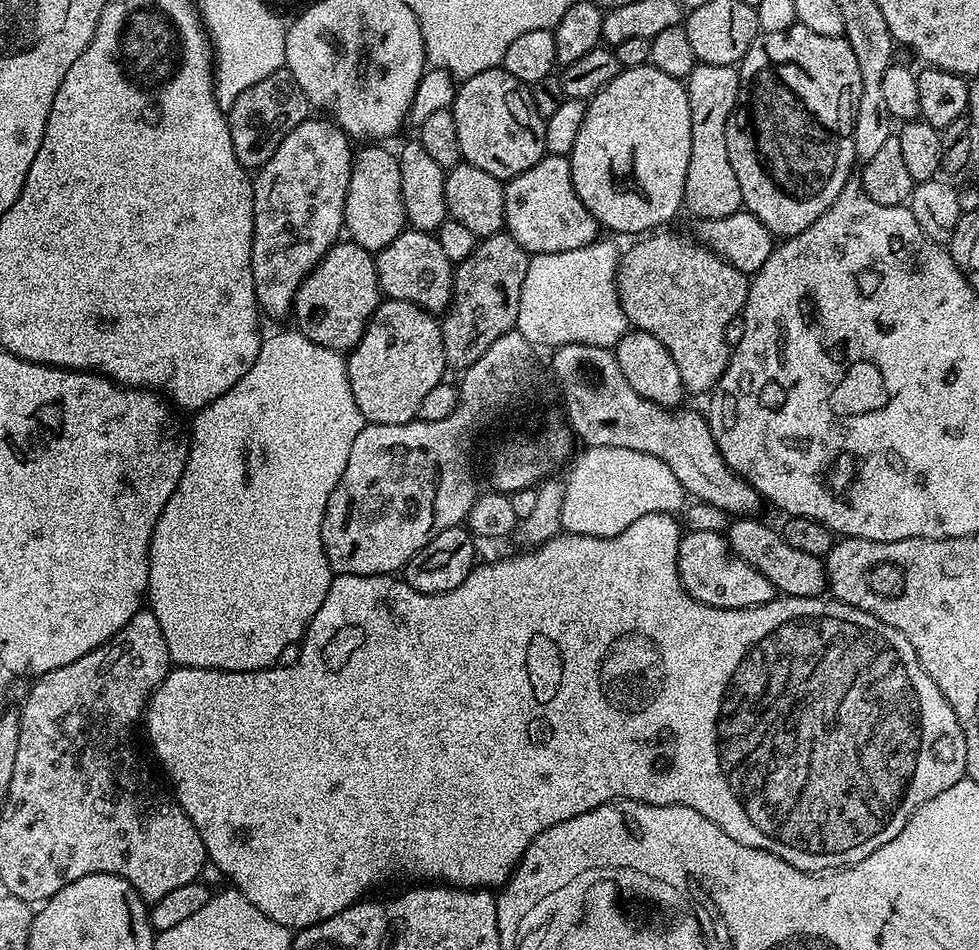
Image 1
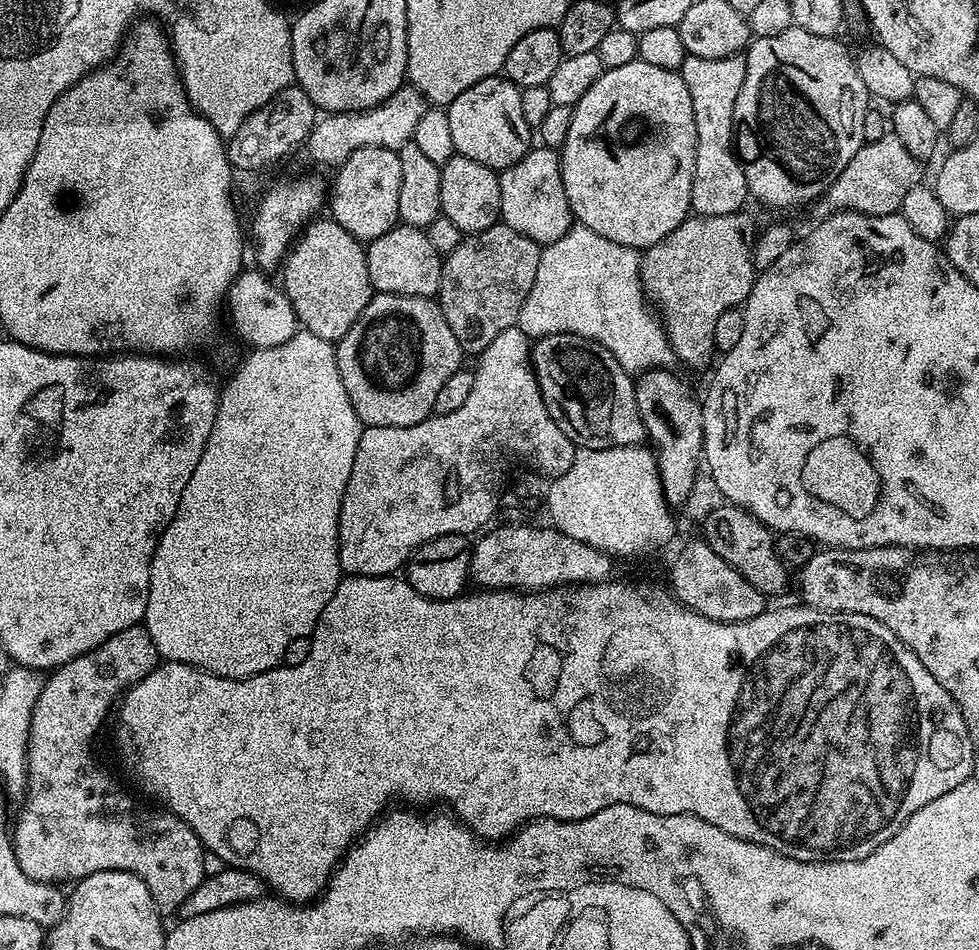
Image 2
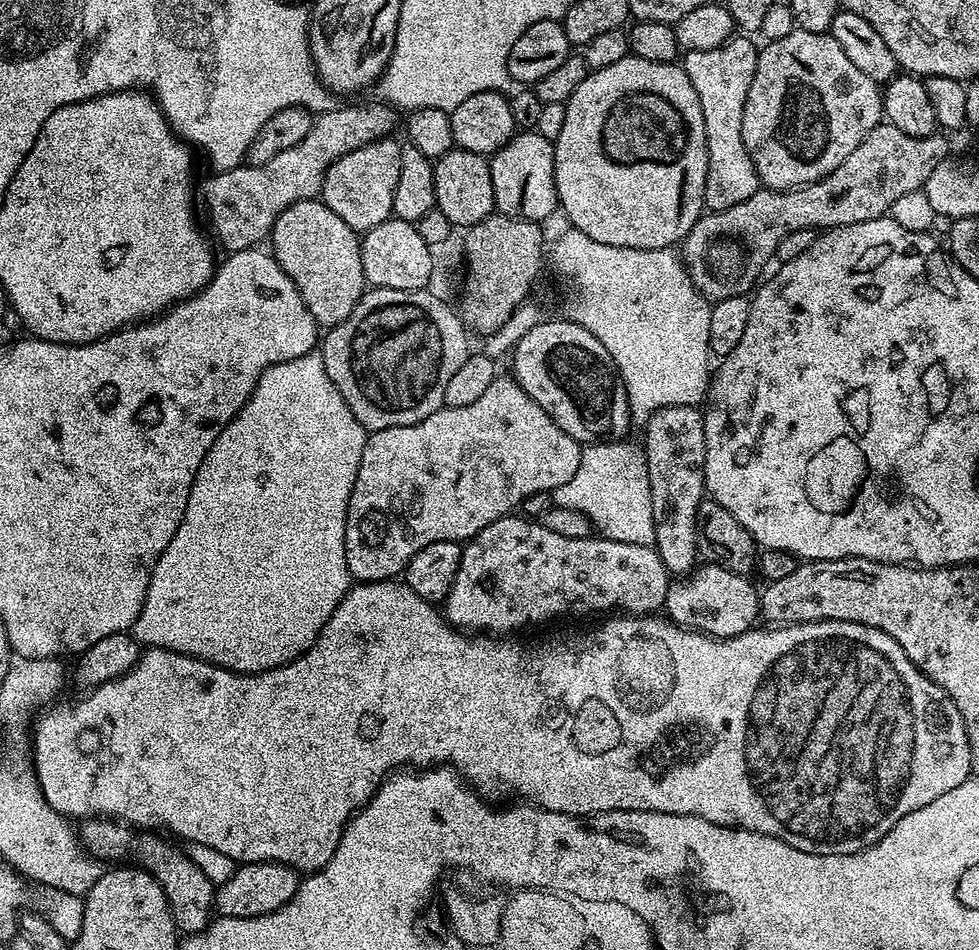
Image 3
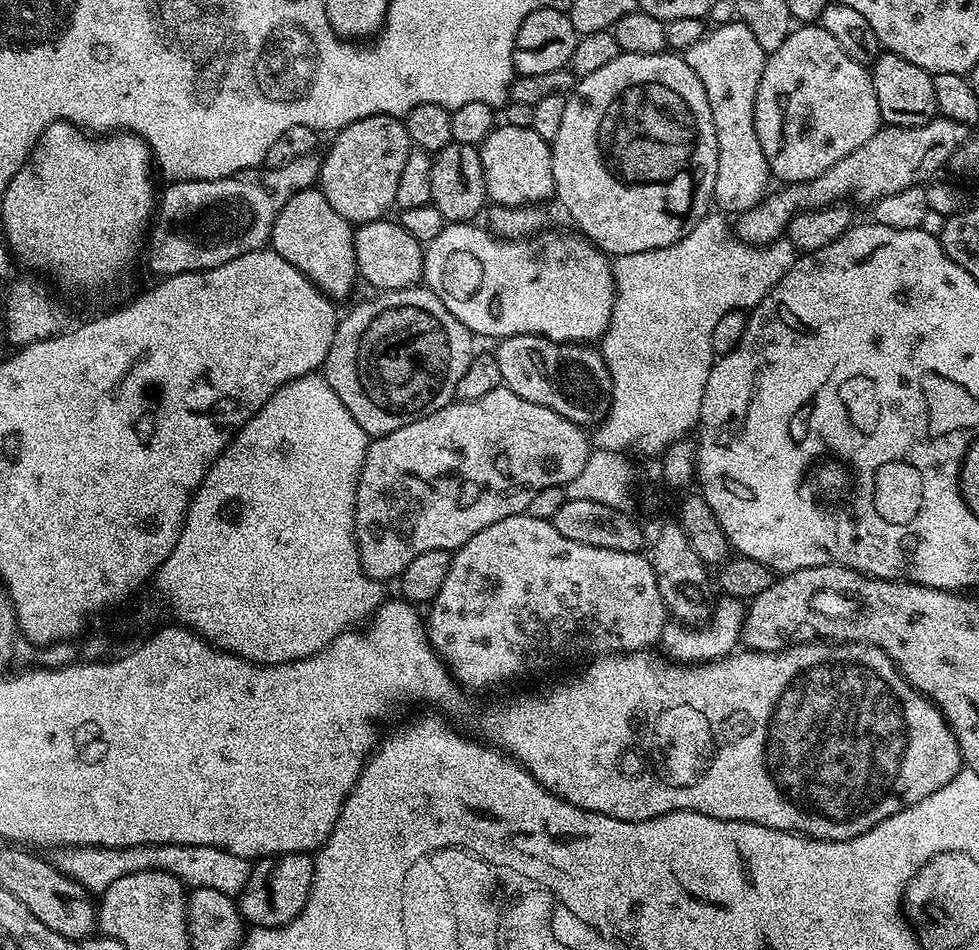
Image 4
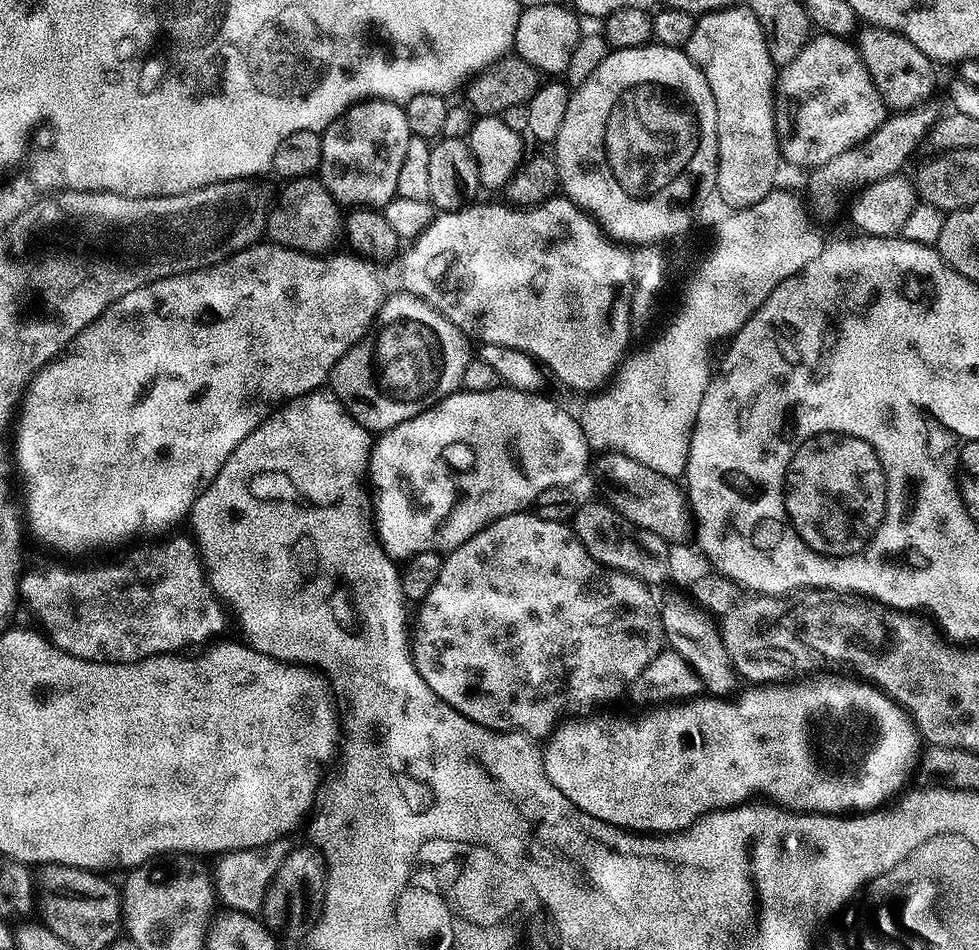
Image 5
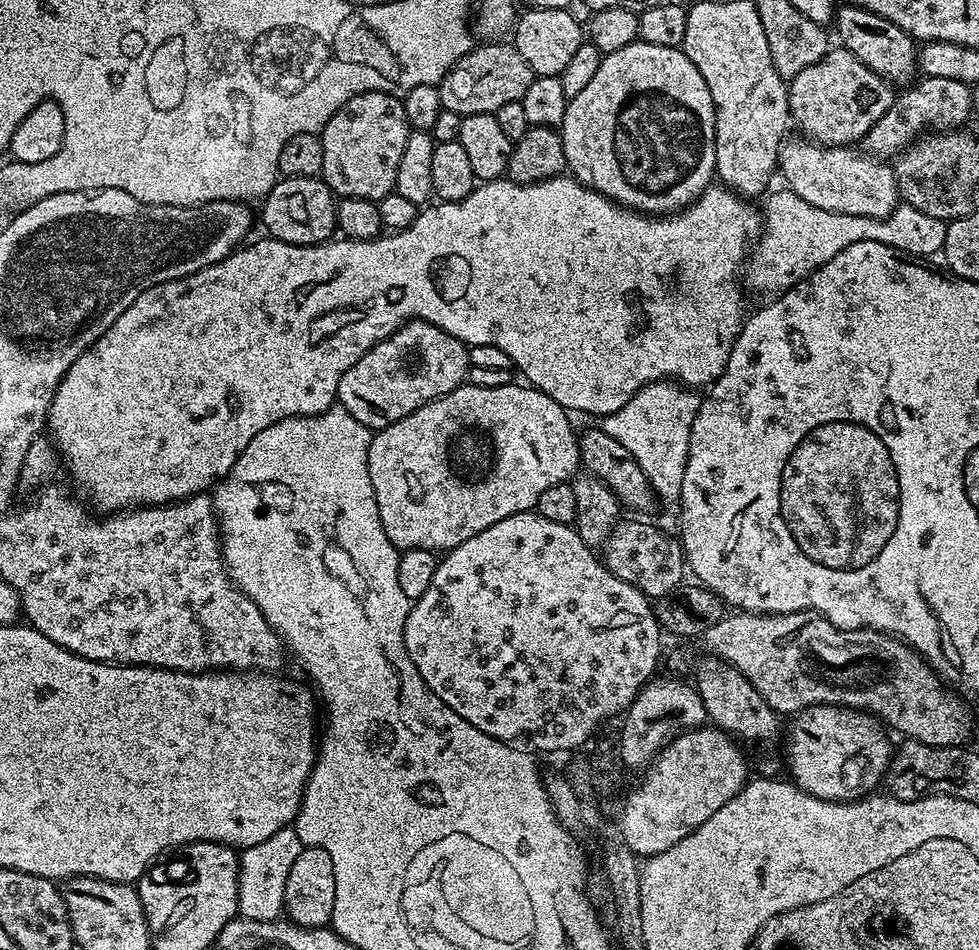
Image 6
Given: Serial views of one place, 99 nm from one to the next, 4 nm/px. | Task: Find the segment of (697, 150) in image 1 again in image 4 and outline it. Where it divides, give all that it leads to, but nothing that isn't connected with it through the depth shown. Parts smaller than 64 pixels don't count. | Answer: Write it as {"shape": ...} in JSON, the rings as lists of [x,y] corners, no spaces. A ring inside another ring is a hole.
{"shape":[[[732,18],[729,24],[720,24],[713,32],[705,31],[694,46],[683,49],[682,55],[706,90],[706,102],[710,102],[718,134],[718,174],[712,195],[715,207],[724,214],[750,210],[761,204],[769,191],[766,154],[762,154],[762,142],[758,142],[758,130],[754,128],[754,102],[758,98],[758,82],[762,82],[766,53],[758,46],[754,30]]]}

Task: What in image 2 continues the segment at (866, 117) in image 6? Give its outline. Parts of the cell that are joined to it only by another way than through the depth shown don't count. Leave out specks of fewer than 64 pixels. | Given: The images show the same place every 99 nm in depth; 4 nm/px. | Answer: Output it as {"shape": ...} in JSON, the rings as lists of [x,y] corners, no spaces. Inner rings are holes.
{"shape":[[[795,26],[782,30],[774,37],[755,37],[746,49],[744,61],[746,62],[746,82],[742,82],[742,90],[738,90],[738,102],[734,102],[734,143],[736,155],[744,165],[748,190],[753,201],[761,200],[772,208],[796,208],[799,204],[811,205],[819,200],[820,196],[833,182],[846,170],[846,162],[858,154],[858,150],[866,143],[863,134],[863,122],[870,109],[870,97],[866,86],[862,86],[862,78],[856,69],[853,53],[847,52],[840,45],[841,41],[834,36],[819,36],[810,34],[810,30],[802,30]]]}

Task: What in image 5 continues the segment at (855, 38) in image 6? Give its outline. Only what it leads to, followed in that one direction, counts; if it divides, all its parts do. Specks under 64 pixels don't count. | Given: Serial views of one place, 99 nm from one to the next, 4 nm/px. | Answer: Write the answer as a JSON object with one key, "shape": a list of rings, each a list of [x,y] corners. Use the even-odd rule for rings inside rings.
{"shape":[[[864,26],[858,32],[858,51],[878,94],[884,99],[885,109],[893,113],[911,112],[929,103],[936,88],[937,65],[905,36],[885,28]]]}

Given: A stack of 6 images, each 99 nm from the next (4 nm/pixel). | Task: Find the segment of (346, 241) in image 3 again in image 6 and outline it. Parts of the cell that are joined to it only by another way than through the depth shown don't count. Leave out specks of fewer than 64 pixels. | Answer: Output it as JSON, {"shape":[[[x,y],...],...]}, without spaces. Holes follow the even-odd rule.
{"shape":[[[285,176],[277,179],[262,201],[264,209],[258,216],[264,219],[264,228],[273,240],[291,244],[323,244],[333,239],[336,227],[337,197],[323,179],[315,176]]]}

